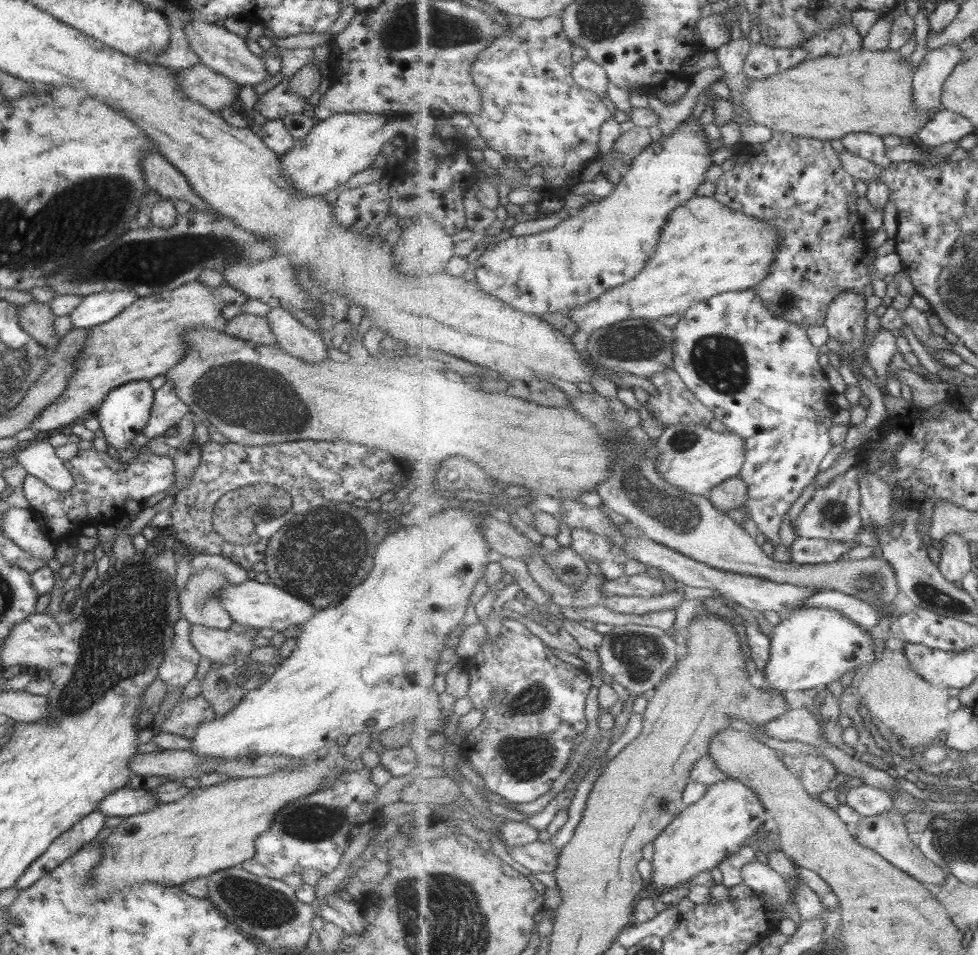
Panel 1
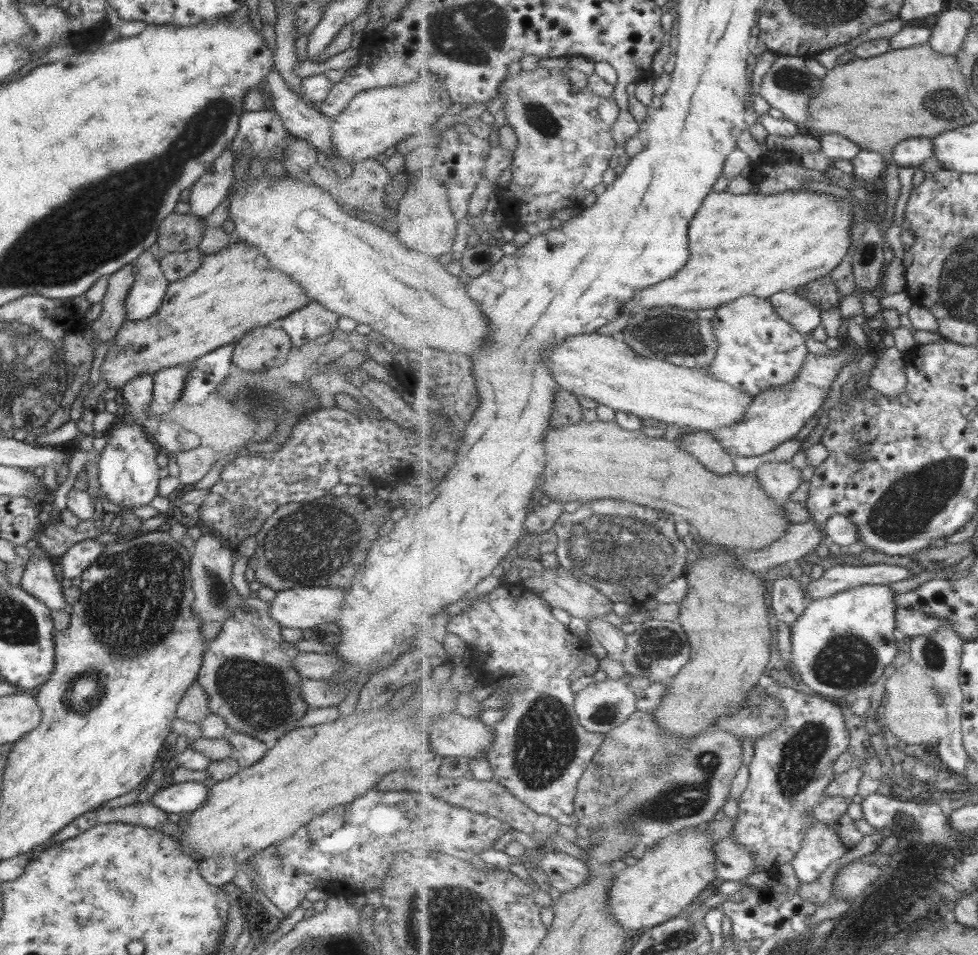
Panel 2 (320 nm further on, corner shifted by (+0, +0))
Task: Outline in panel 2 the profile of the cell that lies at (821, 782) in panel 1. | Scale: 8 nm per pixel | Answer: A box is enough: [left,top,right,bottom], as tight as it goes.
[792,822,849,884]

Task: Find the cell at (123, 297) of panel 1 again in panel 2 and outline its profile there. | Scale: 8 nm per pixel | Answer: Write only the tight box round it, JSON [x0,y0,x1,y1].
[123,250,168,321]

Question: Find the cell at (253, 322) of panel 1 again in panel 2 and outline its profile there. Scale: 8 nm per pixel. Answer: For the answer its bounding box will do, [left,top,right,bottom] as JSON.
[232,324,292,373]

